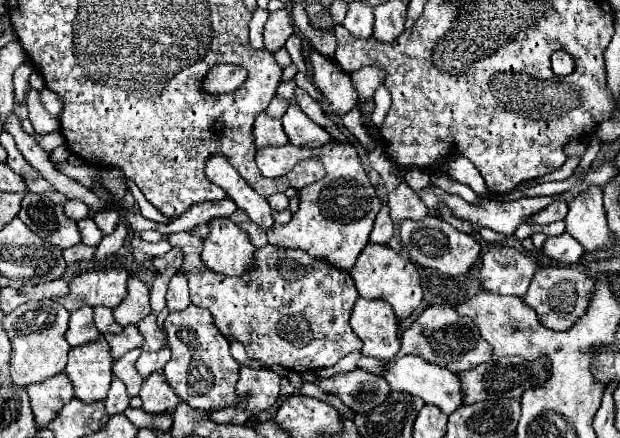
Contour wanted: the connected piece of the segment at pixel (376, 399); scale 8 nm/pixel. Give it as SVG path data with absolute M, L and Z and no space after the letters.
M354 369L350 373L338 373L330 379L320 379L320 389L324 393L340 397L342 403L356 413L370 413L390 395L388 381L382 375L374 375L364 369Z

